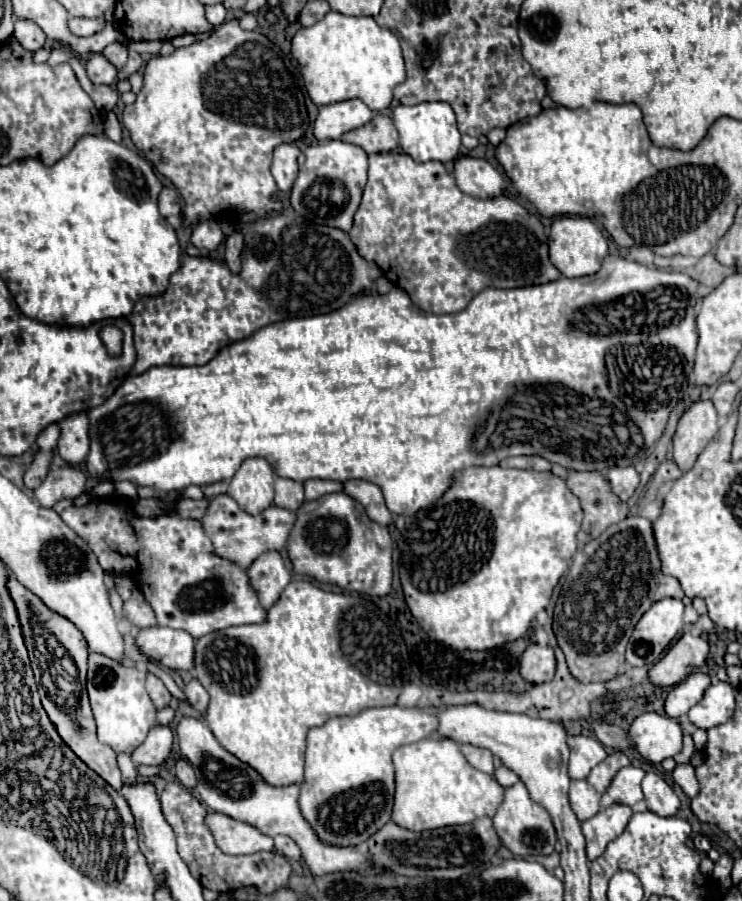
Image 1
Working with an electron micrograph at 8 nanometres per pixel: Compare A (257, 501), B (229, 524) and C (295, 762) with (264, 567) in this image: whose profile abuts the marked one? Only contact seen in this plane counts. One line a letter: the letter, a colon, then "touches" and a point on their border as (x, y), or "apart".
A: apart
B: touches (261, 554)
C: touches (279, 595)

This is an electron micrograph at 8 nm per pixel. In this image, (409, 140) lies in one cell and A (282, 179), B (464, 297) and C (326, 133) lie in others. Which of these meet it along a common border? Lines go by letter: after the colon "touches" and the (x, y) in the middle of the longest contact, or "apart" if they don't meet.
A: apart
B: touches (422, 162)
C: apart

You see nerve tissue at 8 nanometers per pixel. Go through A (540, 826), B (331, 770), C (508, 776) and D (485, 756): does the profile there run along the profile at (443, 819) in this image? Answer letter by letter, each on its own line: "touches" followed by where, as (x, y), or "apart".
A: touches (501, 803)
B: touches (394, 768)
C: touches (497, 781)
D: touches (471, 764)

